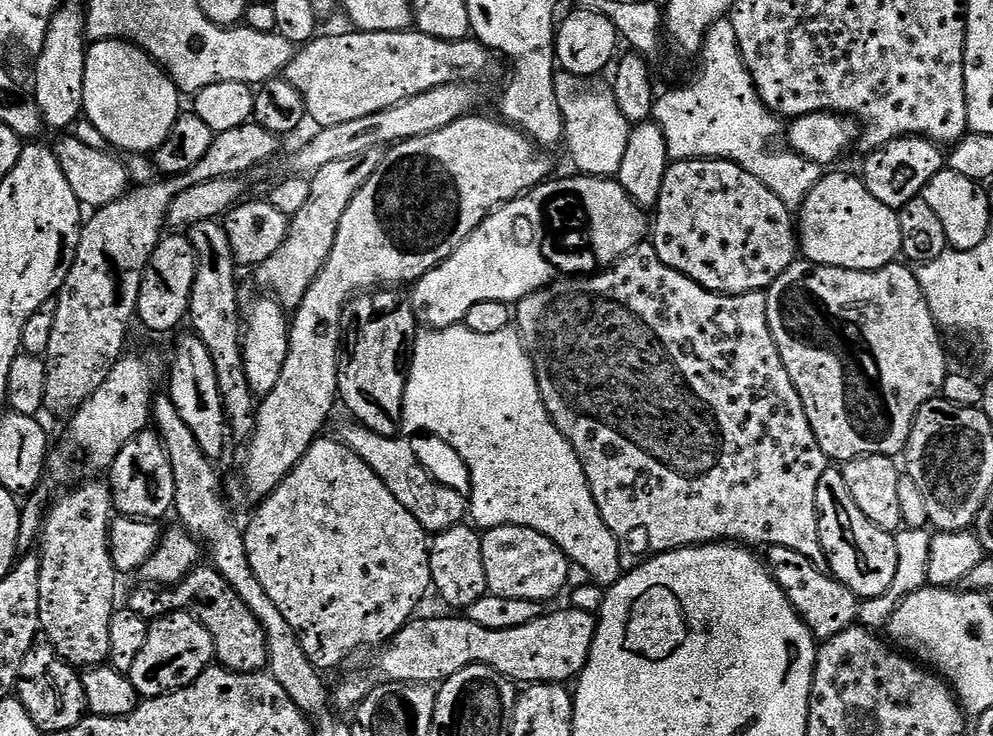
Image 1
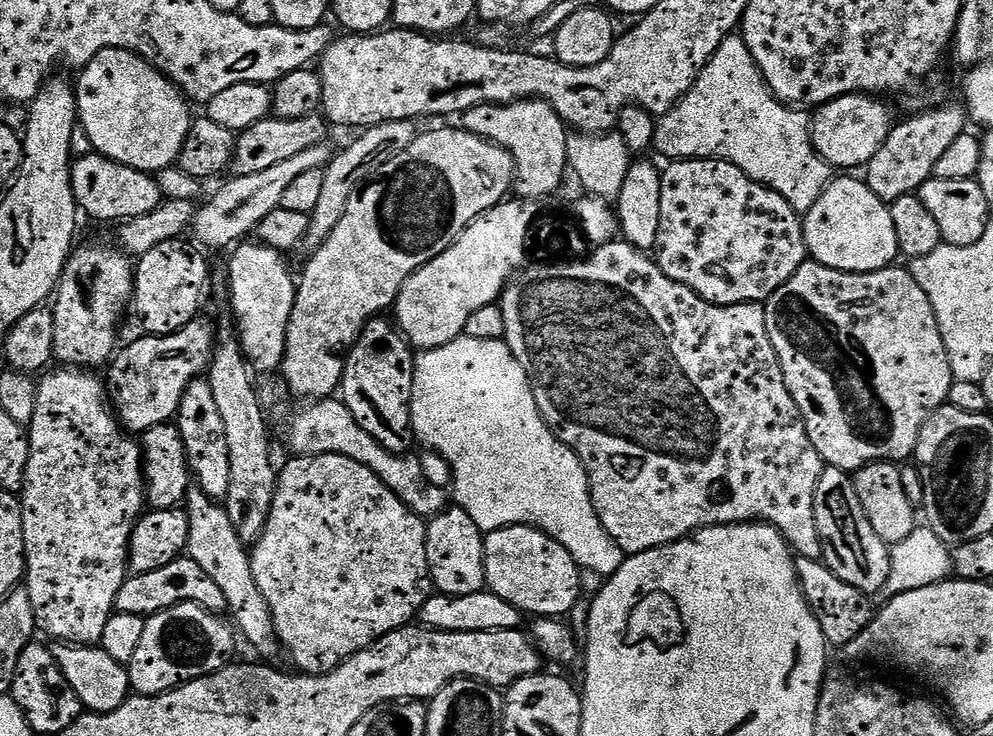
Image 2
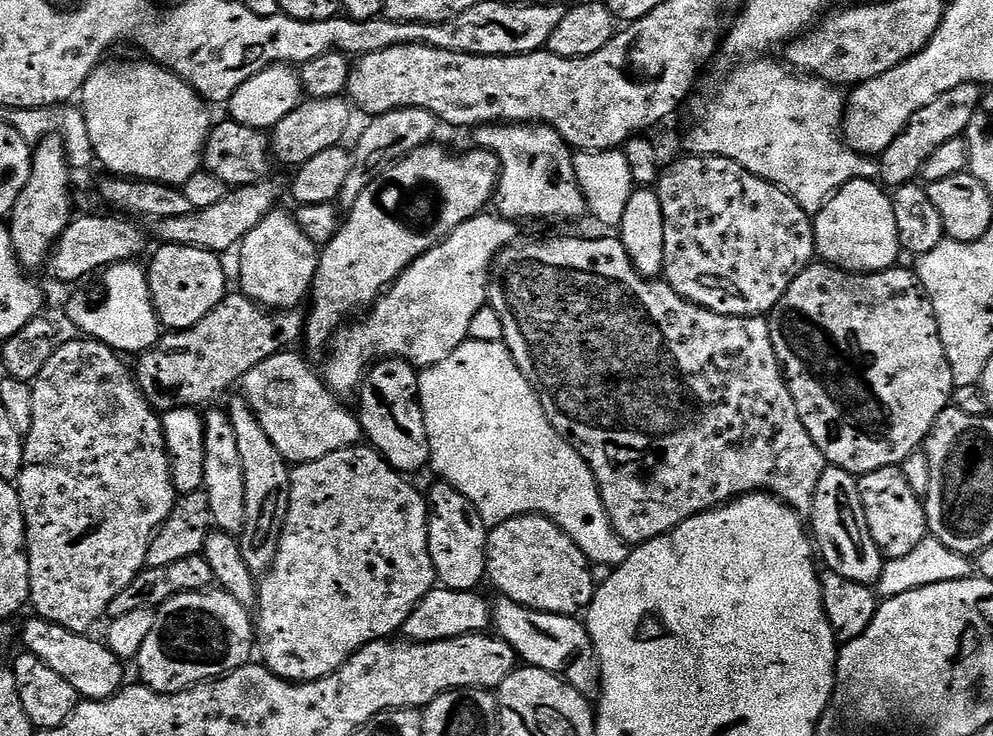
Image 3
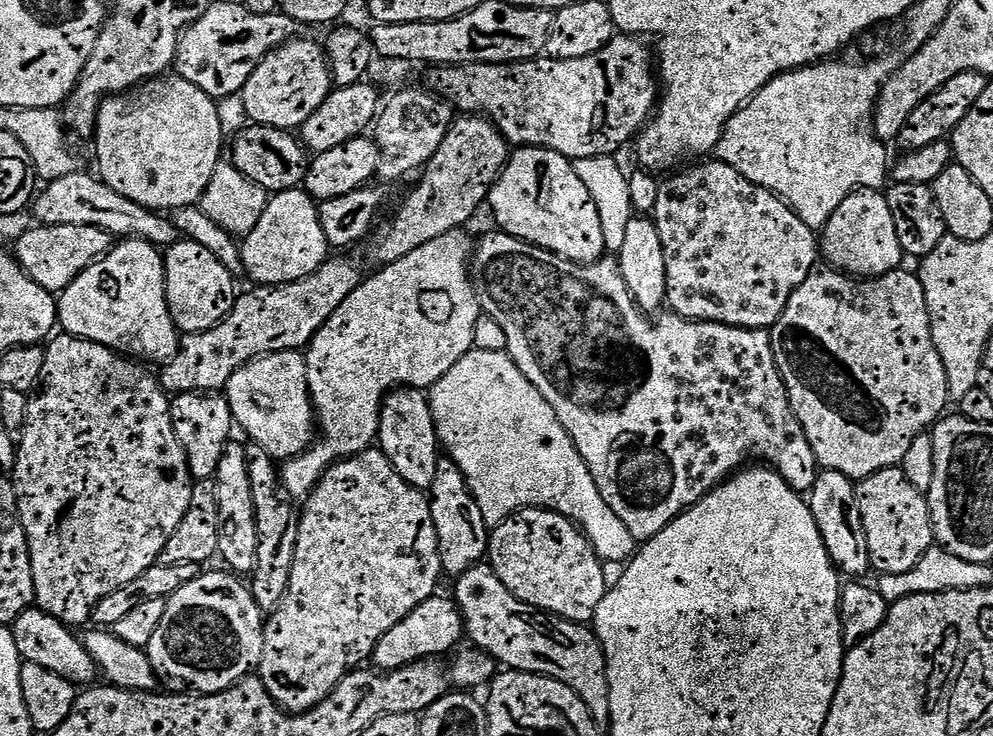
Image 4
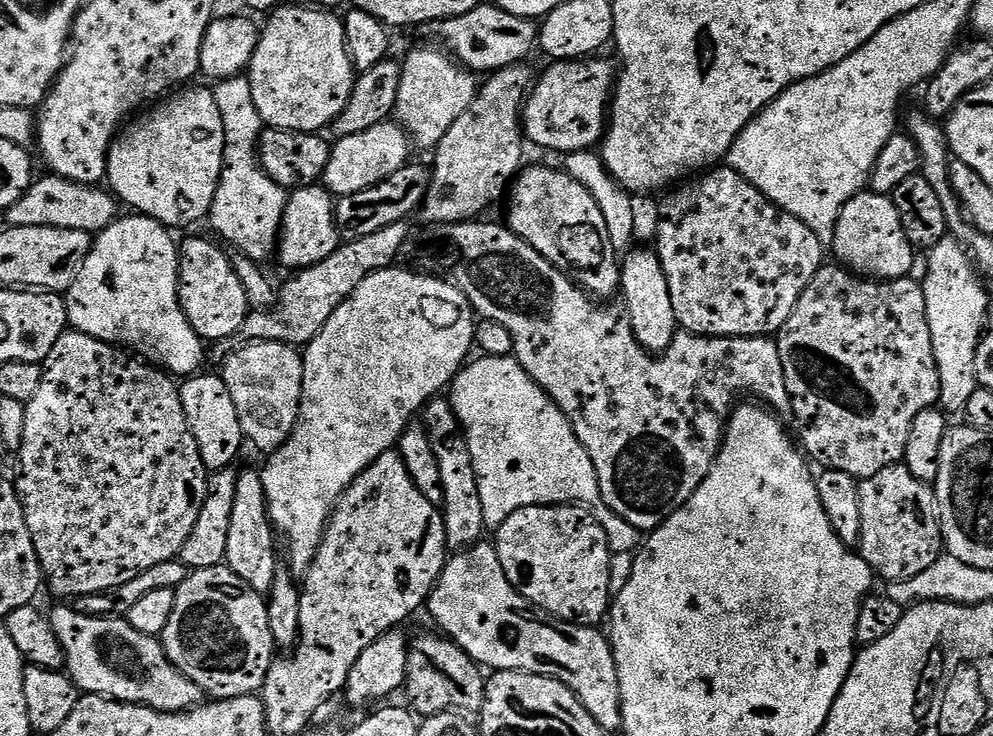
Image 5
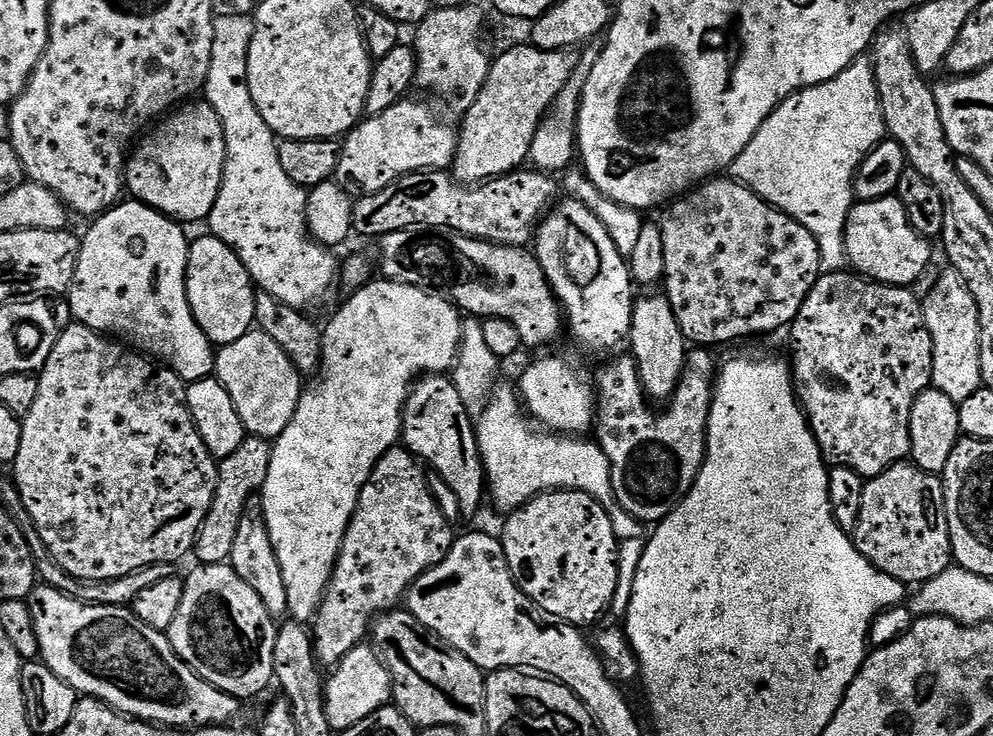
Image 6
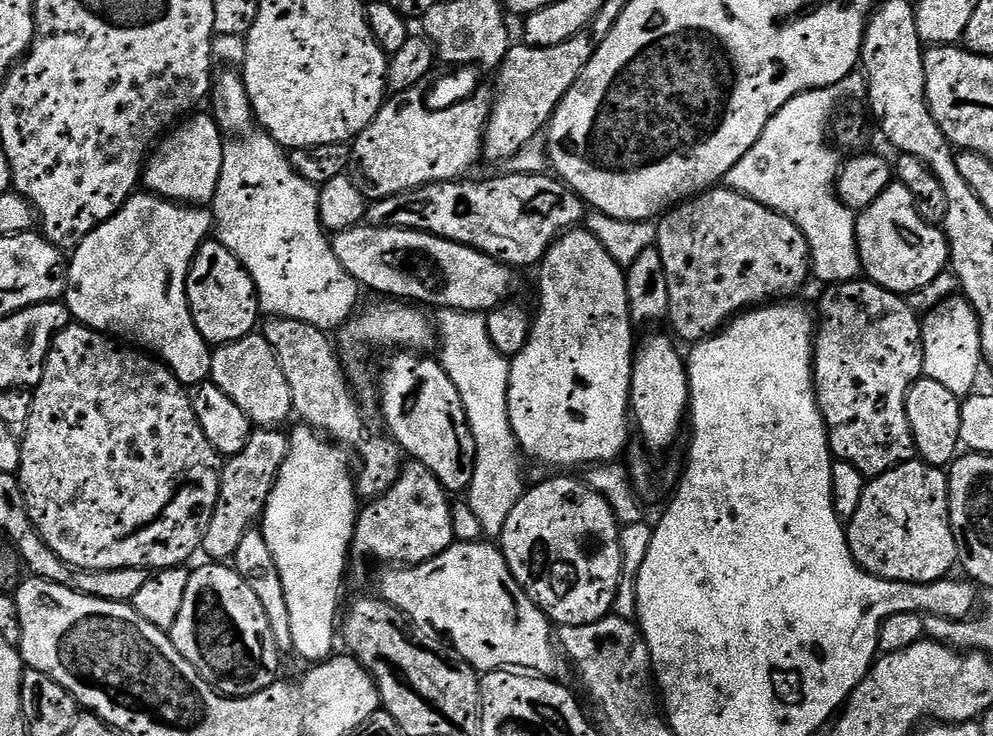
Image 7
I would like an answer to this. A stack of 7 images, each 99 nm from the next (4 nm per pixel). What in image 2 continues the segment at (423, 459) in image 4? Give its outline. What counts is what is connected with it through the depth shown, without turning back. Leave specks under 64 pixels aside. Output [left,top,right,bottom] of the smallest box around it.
[342,318,416,452]

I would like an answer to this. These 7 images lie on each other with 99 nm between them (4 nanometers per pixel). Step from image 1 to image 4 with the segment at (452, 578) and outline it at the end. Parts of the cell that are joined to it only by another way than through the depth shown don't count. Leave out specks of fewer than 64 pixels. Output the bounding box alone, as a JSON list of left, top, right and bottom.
[430,458,490,578]

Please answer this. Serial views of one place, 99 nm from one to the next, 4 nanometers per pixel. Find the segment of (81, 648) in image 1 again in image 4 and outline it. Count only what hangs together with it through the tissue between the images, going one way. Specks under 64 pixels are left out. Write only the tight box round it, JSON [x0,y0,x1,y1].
[14,334,194,626]

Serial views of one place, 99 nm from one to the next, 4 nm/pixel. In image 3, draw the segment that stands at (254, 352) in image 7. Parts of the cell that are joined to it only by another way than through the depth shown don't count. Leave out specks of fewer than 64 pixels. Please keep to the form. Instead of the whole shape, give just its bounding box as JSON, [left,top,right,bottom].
[242,350,365,465]

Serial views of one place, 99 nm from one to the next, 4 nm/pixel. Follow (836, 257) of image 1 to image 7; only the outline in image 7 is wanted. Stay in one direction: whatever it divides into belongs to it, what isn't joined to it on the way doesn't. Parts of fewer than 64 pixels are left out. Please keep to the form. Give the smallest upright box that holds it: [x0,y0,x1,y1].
[856,182,950,294]

